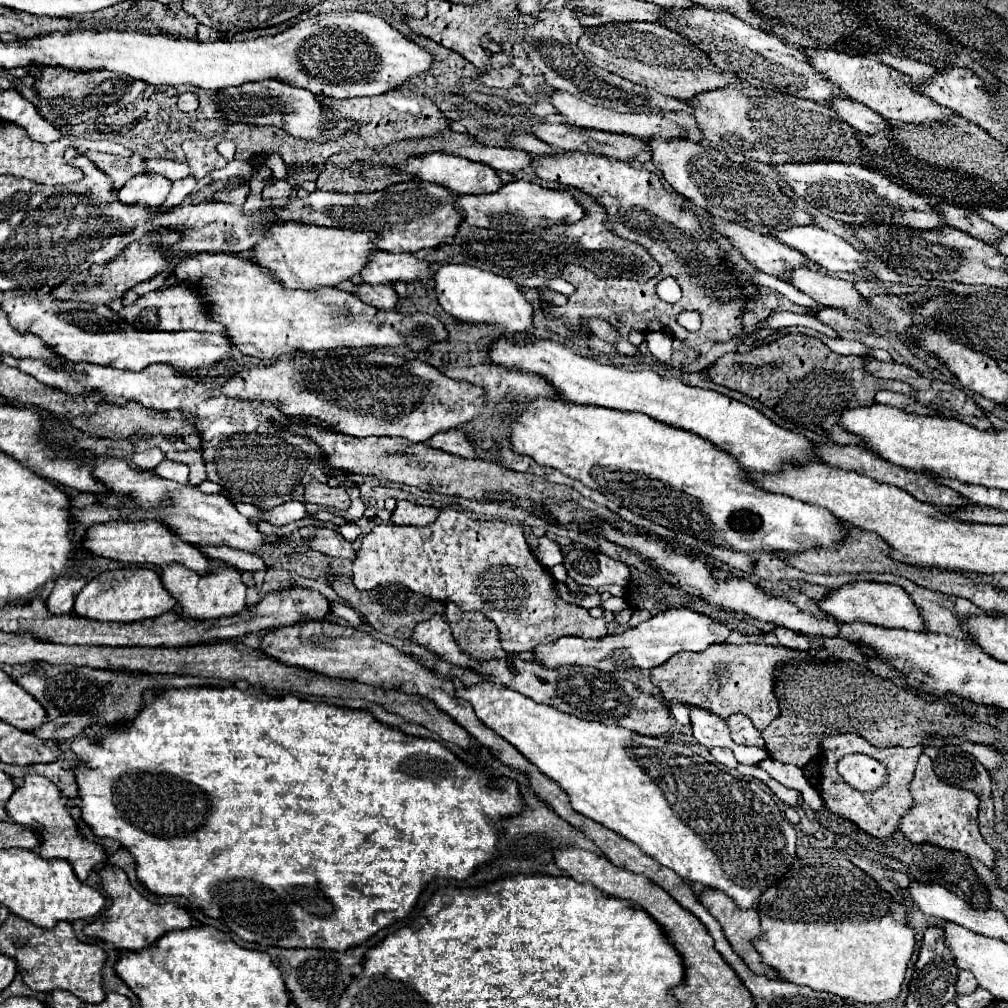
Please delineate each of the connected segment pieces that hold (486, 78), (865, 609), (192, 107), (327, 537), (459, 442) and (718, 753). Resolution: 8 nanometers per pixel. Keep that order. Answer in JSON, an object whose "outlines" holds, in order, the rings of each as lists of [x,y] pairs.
{"outlines":[[[[505,66],[505,68],[491,68],[487,72],[481,72],[477,80],[489,88],[511,88],[515,86],[517,78],[519,72],[513,66]]],[[[865,580],[849,582],[849,584],[843,584],[843,586],[831,590],[827,596],[823,596],[817,602],[817,606],[821,612],[825,612],[827,616],[831,616],[839,622],[863,620],[867,624],[875,624],[875,626],[883,626],[883,628],[903,628],[903,630],[915,630],[915,632],[925,630],[919,610],[915,608],[915,604],[911,604],[911,598],[907,596],[907,592],[903,592],[903,588],[899,588],[895,584],[865,582]]],[[[187,92],[187,94],[183,94],[183,96],[179,98],[177,106],[179,106],[179,110],[183,110],[183,112],[195,112],[197,106],[199,106],[199,100],[197,100],[195,94],[189,94],[189,92]]],[[[329,528],[315,530],[305,544],[307,544],[307,548],[317,550],[327,556],[339,556],[339,558],[349,558],[349,560],[355,558],[355,550],[351,548],[351,544]]],[[[457,428],[457,430],[445,430],[445,432],[437,432],[435,436],[425,440],[427,446],[443,450],[443,452],[451,452],[463,458],[475,458],[475,446],[467,440],[467,434]]],[[[713,748],[711,754],[713,754],[713,758],[715,758],[717,762],[721,762],[721,764],[725,764],[725,766],[729,766],[729,768],[737,768],[737,760],[735,760],[731,748]]]]}

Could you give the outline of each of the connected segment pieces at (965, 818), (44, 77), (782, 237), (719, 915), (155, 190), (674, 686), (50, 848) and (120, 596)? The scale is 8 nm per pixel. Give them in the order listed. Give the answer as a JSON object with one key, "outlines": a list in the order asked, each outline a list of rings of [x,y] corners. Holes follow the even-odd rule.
{"outlines":[[[[925,754],[919,756],[919,764],[914,772],[910,792],[914,799],[914,806],[911,808],[909,816],[905,816],[899,826],[899,830],[903,830],[903,834],[907,836],[907,840],[911,840],[915,844],[929,842],[929,844],[935,844],[935,846],[941,846],[947,850],[959,850],[967,856],[981,860],[987,868],[995,866],[995,852],[991,850],[991,846],[985,844],[985,840],[977,828],[979,798],[975,798],[973,792],[967,792],[963,788],[955,788],[955,786],[941,782],[937,778],[937,774],[933,772],[931,758]]],[[[17,68],[17,72],[11,72],[11,74],[17,76],[17,78],[25,78],[25,76],[35,78],[35,90],[37,90],[37,96],[39,96],[37,112],[47,122],[51,122],[55,128],[73,126],[73,124],[93,120],[97,116],[115,114],[117,110],[135,102],[135,98],[147,86],[141,80],[131,80],[127,76],[119,76],[119,74],[107,72],[107,70],[79,72],[79,70],[63,70],[63,68],[41,68],[39,80],[37,80],[35,72],[27,72],[23,68]]],[[[793,226],[789,230],[775,232],[775,238],[803,254],[807,260],[819,264],[829,274],[861,272],[867,266],[863,252],[817,226]]],[[[711,888],[703,890],[699,900],[719,920],[729,944],[755,974],[765,974],[771,978],[779,976],[773,968],[767,968],[767,964],[761,962],[759,952],[751,944],[751,940],[759,936],[761,932],[759,914],[755,908],[741,910],[731,896],[727,896],[721,890],[711,890]]],[[[137,174],[119,190],[119,200],[123,200],[123,204],[145,204],[149,208],[159,208],[169,192],[169,178],[161,174]]],[[[713,644],[703,652],[677,652],[667,662],[651,670],[651,682],[661,690],[665,700],[675,700],[685,706],[697,706],[721,718],[745,714],[757,730],[765,730],[779,716],[775,704],[775,672],[789,660],[805,660],[805,652],[795,652],[785,646],[765,644]]],[[[27,774],[23,778],[23,784],[13,792],[9,802],[5,804],[5,808],[7,808],[13,822],[27,826],[27,828],[33,828],[41,836],[41,844],[37,848],[37,854],[41,858],[63,858],[63,860],[67,860],[73,866],[75,876],[81,882],[85,882],[89,872],[93,870],[93,866],[99,862],[105,862],[107,856],[99,844],[81,838],[81,834],[77,832],[77,824],[67,814],[67,808],[61,804],[61,798],[63,796],[61,796],[59,788],[55,788],[55,784],[51,784],[47,778],[37,776],[37,774]]],[[[131,566],[131,568],[121,568],[121,570],[105,570],[93,580],[89,580],[75,600],[75,614],[83,618],[93,618],[93,620],[133,622],[133,620],[165,614],[167,610],[173,610],[175,604],[177,600],[163,588],[157,572],[149,568]],[[107,582],[119,582],[119,584],[107,584]]]]}

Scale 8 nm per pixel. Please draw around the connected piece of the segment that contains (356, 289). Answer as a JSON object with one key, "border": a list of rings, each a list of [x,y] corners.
{"border":[[[347,280],[347,282],[341,282],[339,288],[345,290],[345,292],[351,292],[355,296],[359,296],[359,300],[363,300],[365,304],[371,304],[371,306],[375,306],[379,310],[393,310],[395,302],[399,300],[399,296],[395,294],[395,290],[393,290],[391,284],[373,286],[373,284],[367,284],[367,282],[353,284],[351,280]]]}

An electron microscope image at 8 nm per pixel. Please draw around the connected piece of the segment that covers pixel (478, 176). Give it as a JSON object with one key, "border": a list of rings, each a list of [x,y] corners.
{"border":[[[433,152],[433,154],[421,156],[421,158],[411,158],[405,164],[401,164],[401,170],[409,172],[409,174],[415,174],[417,178],[427,180],[427,182],[443,184],[443,186],[451,188],[457,194],[491,194],[491,192],[497,192],[503,186],[503,182],[499,180],[497,172],[487,168],[485,164],[467,160],[463,156],[443,154],[443,152]]]}

